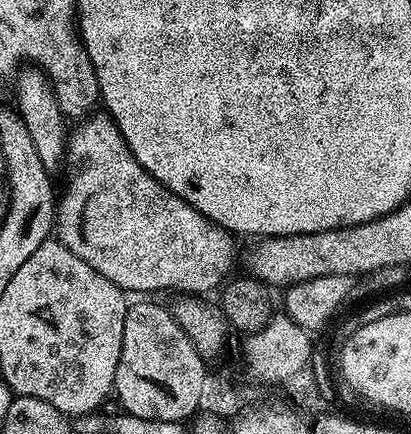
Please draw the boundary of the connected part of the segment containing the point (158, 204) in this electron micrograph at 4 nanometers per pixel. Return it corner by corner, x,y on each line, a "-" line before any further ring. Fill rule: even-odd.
95,114
80,126
77,131
75,128
71,132
68,140
68,163
70,171
72,167
72,177
65,199
63,196
58,203
58,222
54,231
59,242
126,293
174,289
180,291
176,293
188,297
200,297
205,294
203,291
215,292
233,274
237,236
225,227
219,227
198,213
198,209
182,201
182,197
162,186
136,160
130,145
126,145
122,133
116,128
115,121
107,114

